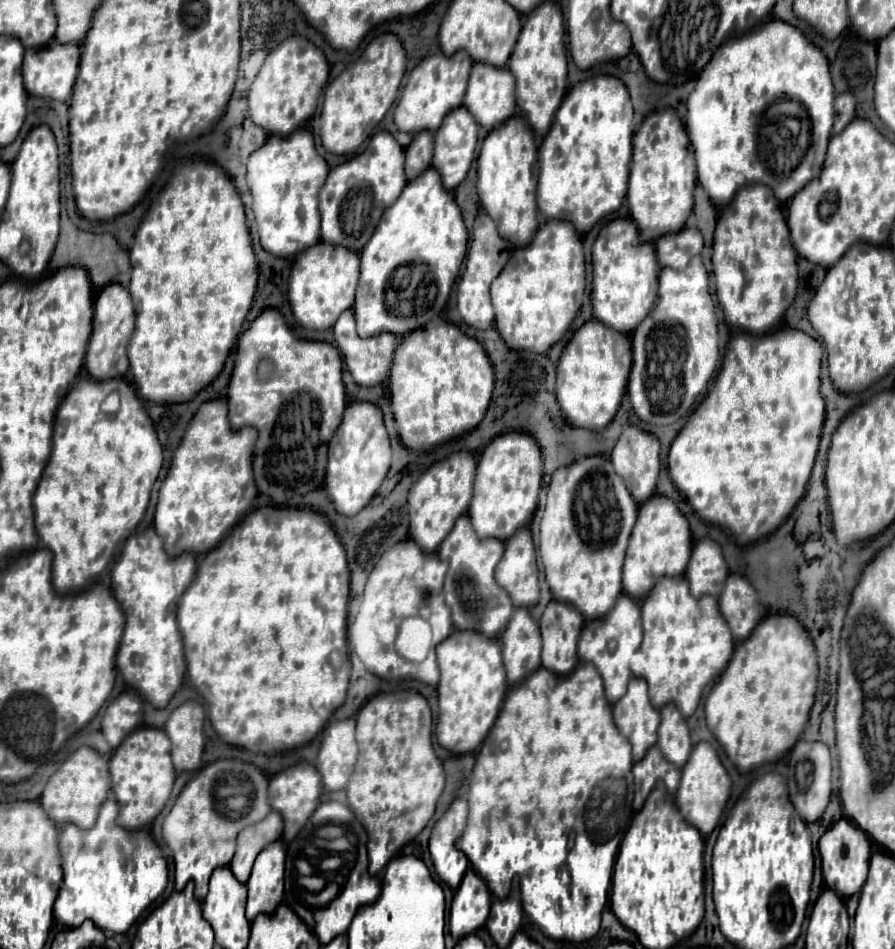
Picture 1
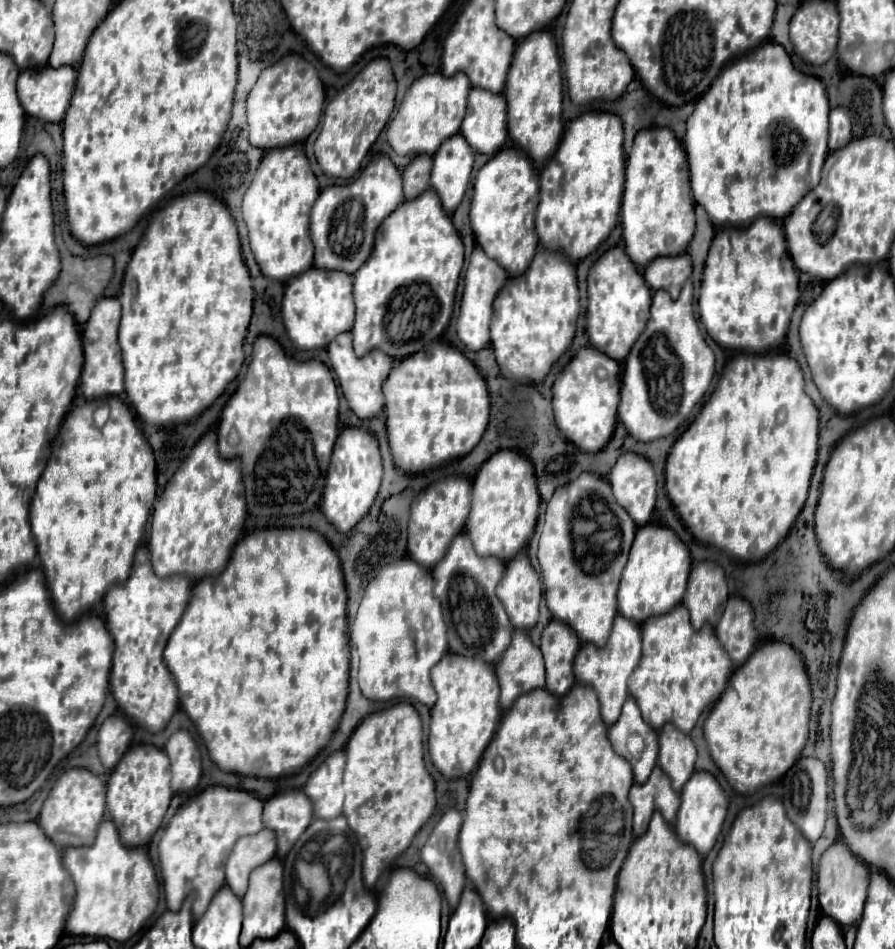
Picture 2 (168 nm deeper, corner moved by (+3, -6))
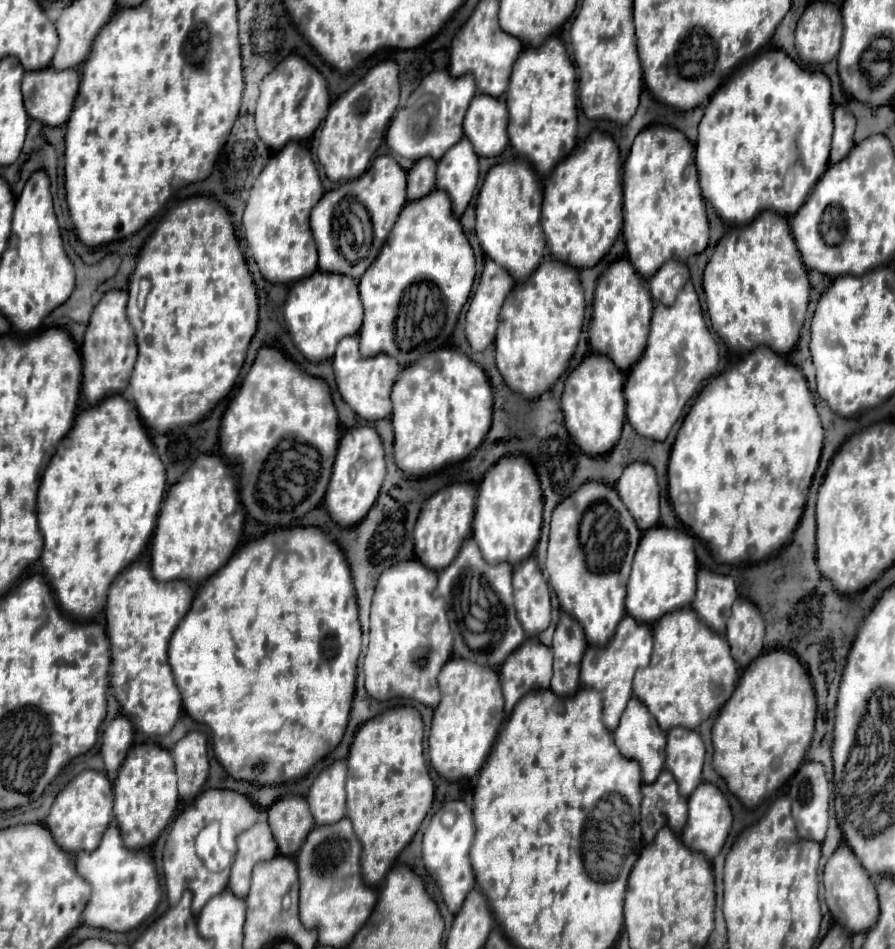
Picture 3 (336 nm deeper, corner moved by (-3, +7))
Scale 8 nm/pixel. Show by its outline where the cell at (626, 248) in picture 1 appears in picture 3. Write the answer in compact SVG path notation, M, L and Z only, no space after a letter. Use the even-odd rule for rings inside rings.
M626 258L610 264L598 278L594 292L594 312L590 324L590 346L592 352L606 354L620 370L628 370L644 352L650 320L652 320L654 300L648 296L646 280L636 276L632 264Z

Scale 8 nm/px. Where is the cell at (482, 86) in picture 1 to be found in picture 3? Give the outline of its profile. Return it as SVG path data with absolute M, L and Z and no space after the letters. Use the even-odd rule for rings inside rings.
M478 94L472 98L472 104L464 118L464 134L474 144L478 156L496 156L508 144L508 110L502 98L494 98L488 94Z

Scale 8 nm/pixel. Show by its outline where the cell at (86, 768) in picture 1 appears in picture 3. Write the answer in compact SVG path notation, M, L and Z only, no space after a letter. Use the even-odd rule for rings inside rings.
M84 770L76 774L56 796L50 814L46 818L46 828L52 832L56 844L66 852L94 850L106 826L114 820L112 814L112 784L104 772Z

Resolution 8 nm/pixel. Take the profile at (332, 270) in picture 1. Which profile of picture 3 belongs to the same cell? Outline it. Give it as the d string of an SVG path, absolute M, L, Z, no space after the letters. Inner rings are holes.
M316 270L312 276L290 286L284 306L284 320L296 348L308 360L318 362L324 358L332 358L338 340L356 334L362 326L358 280L352 280L352 276L324 276L324 272Z

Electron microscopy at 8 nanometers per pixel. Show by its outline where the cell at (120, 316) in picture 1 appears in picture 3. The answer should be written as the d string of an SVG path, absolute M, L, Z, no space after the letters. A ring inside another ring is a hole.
M110 290L106 292L100 302L94 306L90 316L84 342L82 342L82 364L84 364L84 378L82 378L82 392L88 404L98 404L102 398L110 394L120 394L126 390L132 368L136 364L136 338L134 330L126 318L126 302L128 292L124 290Z

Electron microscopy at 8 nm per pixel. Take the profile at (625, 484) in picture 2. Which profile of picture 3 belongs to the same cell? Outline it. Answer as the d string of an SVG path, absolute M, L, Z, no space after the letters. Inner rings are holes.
M644 462L628 464L616 484L616 490L640 530L648 530L658 524L660 486L654 466Z

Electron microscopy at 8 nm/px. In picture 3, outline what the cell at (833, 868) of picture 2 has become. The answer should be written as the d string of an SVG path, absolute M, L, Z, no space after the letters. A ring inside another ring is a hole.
M840 844L838 850L828 858L824 868L824 898L836 922L840 922L850 932L864 932L874 926L878 918L878 898L876 898L876 882L866 872L866 868L856 860L856 854L848 844Z

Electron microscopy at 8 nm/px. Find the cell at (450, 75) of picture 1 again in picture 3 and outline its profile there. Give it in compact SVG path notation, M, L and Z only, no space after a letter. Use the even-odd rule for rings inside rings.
M448 70L430 72L412 92L408 104L392 120L386 134L388 148L410 160L418 160L424 156L432 156L434 160L440 160L444 152L464 136L462 120L474 94L476 94L476 82L472 74L454 78L448 74Z

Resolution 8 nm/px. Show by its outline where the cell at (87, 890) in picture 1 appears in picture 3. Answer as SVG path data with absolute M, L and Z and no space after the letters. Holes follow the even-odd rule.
M110 824L104 832L100 846L94 852L76 854L76 870L92 886L92 896L88 908L84 908L84 924L92 928L104 928L112 932L128 932L142 924L150 916L162 896L160 880L154 868L154 858L148 848L130 850L124 848L120 840L120 830L116 824Z

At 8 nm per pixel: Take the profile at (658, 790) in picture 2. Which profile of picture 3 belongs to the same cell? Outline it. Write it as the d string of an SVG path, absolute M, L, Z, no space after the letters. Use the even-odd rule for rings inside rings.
M662 770L656 782L642 784L642 816L640 826L646 842L652 842L656 832L668 824L676 834L688 816L688 800L678 792L678 784L670 770Z

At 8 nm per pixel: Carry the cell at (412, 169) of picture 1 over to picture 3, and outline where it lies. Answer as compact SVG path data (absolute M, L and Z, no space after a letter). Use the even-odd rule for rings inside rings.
M430 156L414 162L414 166L408 170L408 200L420 200L434 190L436 164L438 162Z

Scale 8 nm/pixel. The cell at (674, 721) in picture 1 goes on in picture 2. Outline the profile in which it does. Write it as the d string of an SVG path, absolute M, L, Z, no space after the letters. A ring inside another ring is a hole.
M664 725L664 729L660 731L658 763L660 769L670 777L672 789L680 793L694 773L696 747L692 739L680 729L674 729L674 725Z

